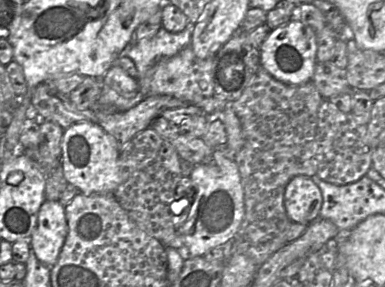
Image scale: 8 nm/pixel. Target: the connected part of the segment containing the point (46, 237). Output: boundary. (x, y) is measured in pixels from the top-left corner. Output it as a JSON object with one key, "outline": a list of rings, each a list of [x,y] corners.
{"outline":[[[46,199],[38,212],[37,226],[29,238],[36,257],[48,267],[56,264],[68,232],[65,206]]]}

